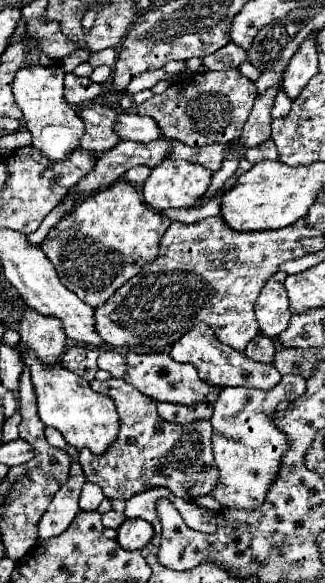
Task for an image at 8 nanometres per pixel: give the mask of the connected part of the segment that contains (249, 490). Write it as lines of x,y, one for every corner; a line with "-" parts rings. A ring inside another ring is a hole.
284,375
282,381
272,387
268,393
262,389
244,389
228,387
220,391
218,401
214,403
212,423
212,447
214,461
220,471
220,485
212,489
212,497
224,509
260,509
266,493
280,473
280,459
288,451
288,437
274,425
276,405
280,401
296,401
306,391
304,377

